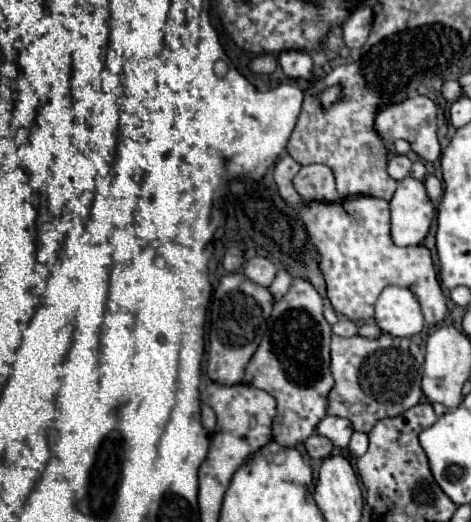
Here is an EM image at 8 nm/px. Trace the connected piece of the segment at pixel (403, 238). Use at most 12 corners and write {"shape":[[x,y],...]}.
{"shape":[[405,177],[391,199],[391,239],[419,245],[433,205],[419,179]]}

